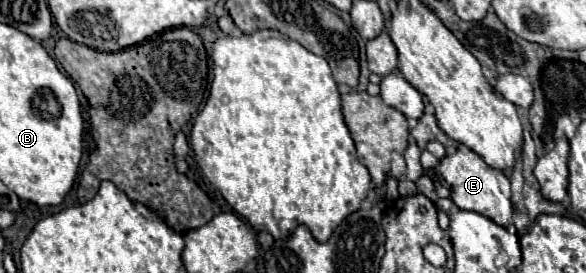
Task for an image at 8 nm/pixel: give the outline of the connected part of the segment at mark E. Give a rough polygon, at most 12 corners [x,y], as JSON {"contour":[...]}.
{"contour":[[474,151],[440,159],[434,179],[460,209],[512,223],[510,179]]}

